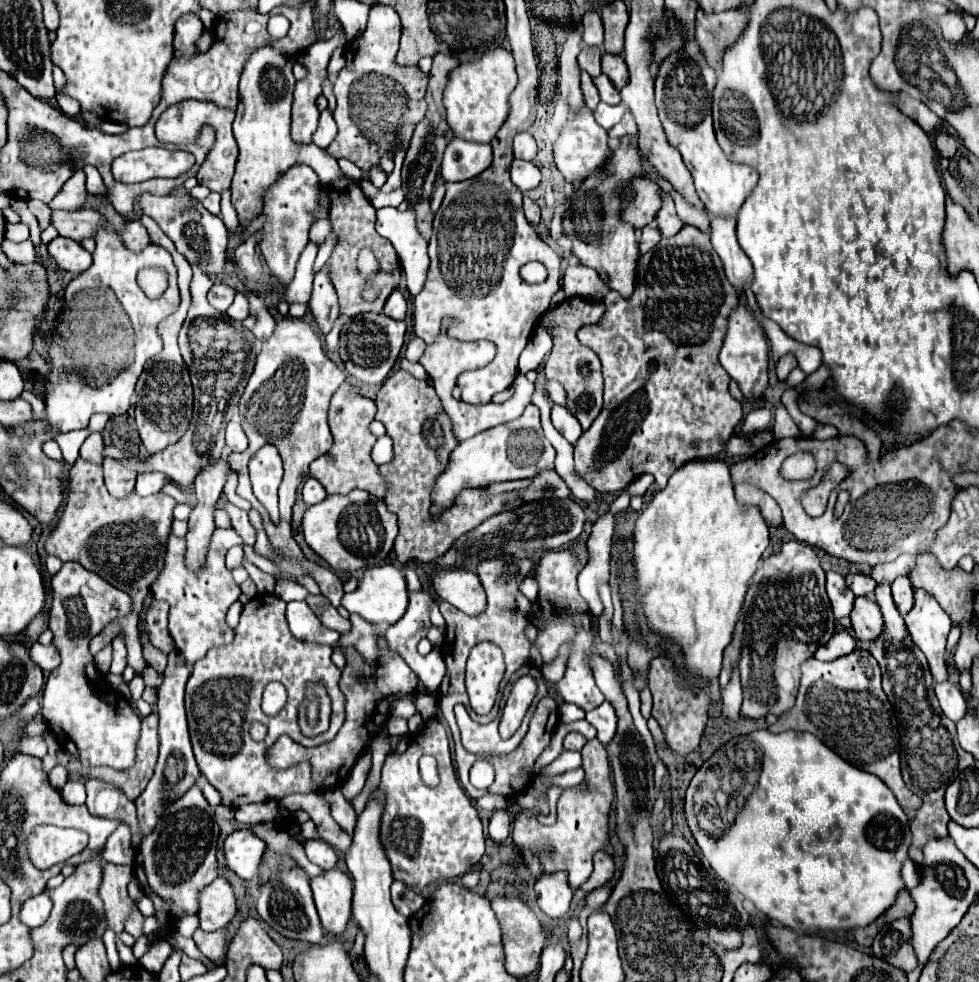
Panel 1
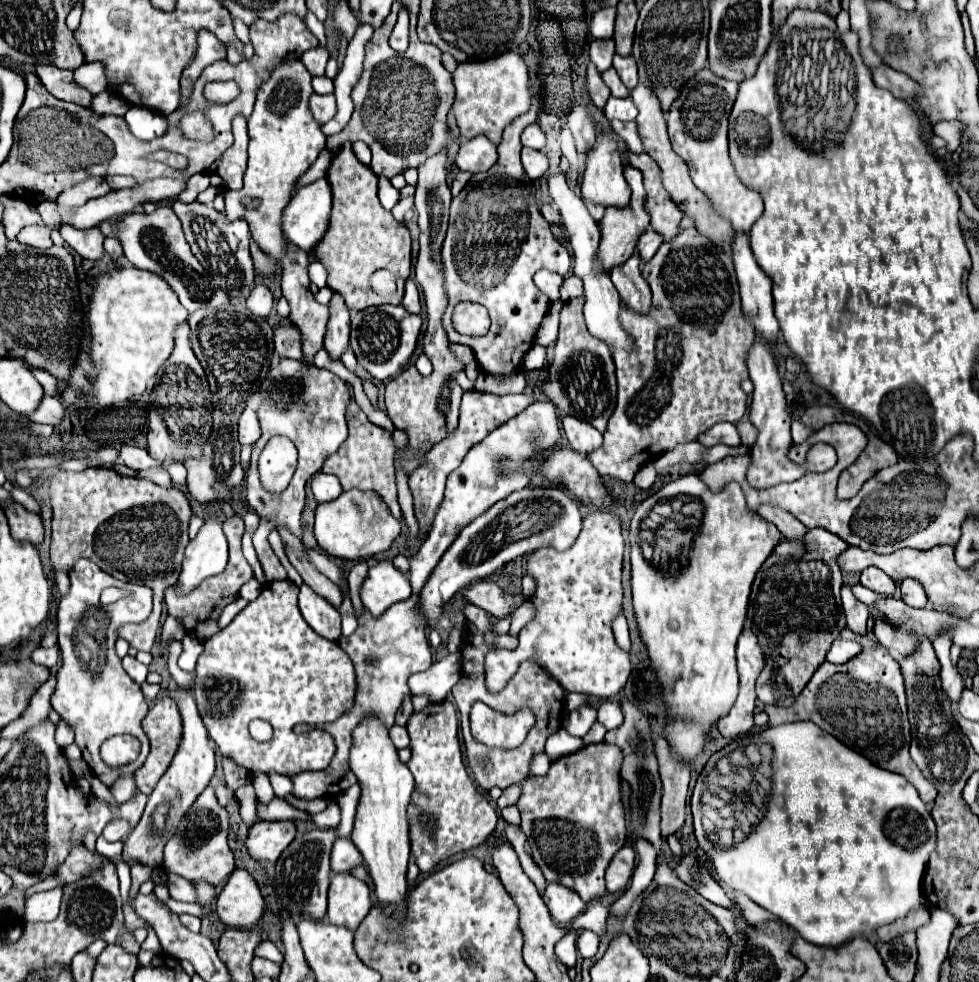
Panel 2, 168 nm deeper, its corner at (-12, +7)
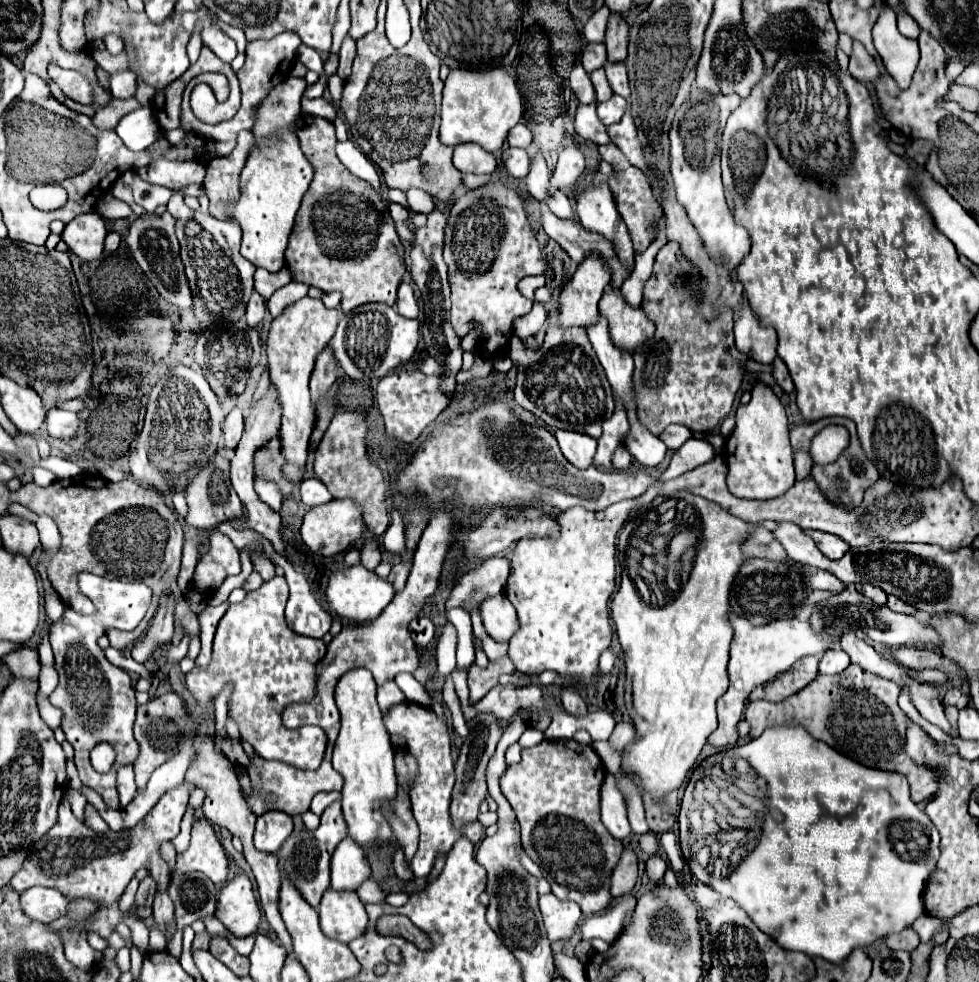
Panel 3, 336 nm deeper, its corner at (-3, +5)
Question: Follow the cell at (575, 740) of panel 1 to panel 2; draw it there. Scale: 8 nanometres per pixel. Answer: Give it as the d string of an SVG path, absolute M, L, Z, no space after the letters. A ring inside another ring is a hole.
M582 706L574 712L568 714L568 720L564 722L564 730L568 730L568 734L582 738L592 724L596 722L596 710L592 706Z

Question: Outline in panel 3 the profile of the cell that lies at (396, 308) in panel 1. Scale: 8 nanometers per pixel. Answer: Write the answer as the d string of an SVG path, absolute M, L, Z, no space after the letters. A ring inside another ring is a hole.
M401 284L399 286L399 296L397 296L397 312L405 318L417 318L419 314L419 304L415 298L415 292L411 288L411 284Z

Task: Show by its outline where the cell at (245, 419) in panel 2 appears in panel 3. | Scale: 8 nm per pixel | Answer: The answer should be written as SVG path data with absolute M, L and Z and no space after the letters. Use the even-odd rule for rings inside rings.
M239 408L231 410L223 422L223 440L229 448L235 448L243 434L243 414Z

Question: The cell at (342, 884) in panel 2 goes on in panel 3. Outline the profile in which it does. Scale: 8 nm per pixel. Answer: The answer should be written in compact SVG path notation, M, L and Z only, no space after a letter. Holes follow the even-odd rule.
M327 890L319 904L319 920L325 936L349 944L367 930L367 912L355 892Z

